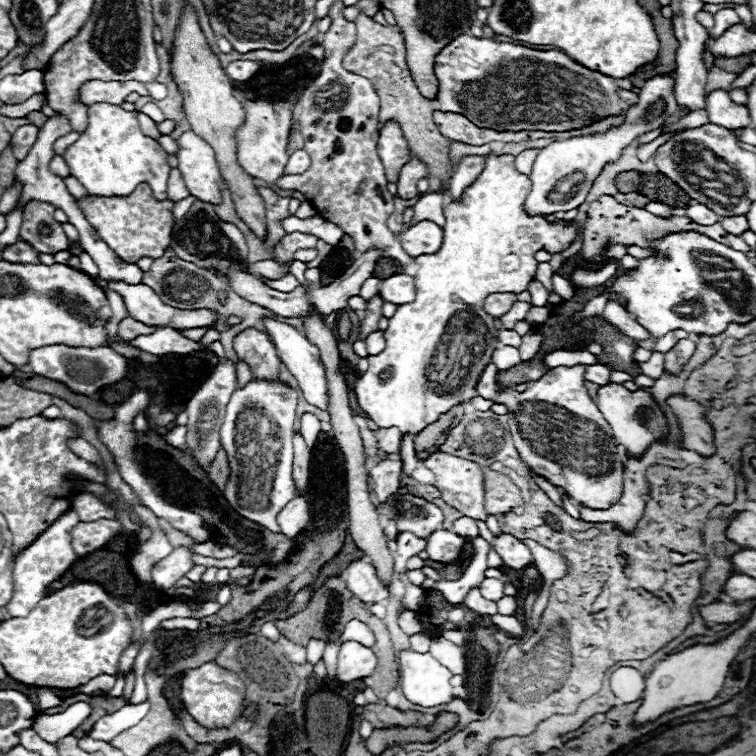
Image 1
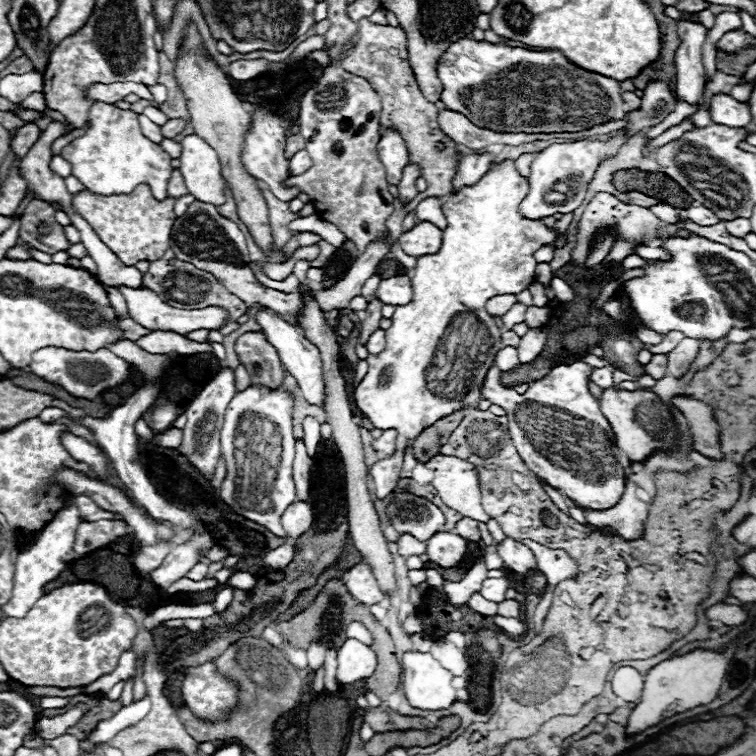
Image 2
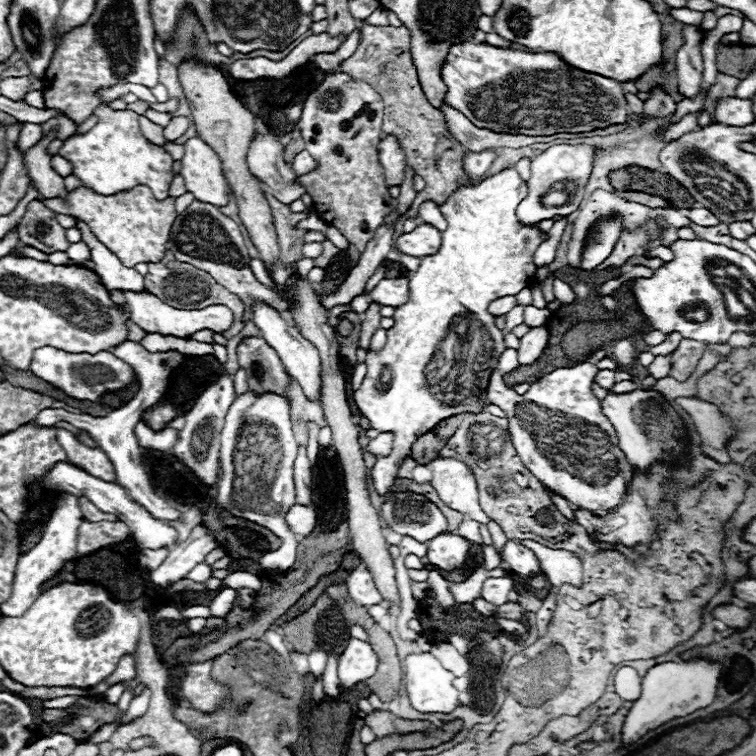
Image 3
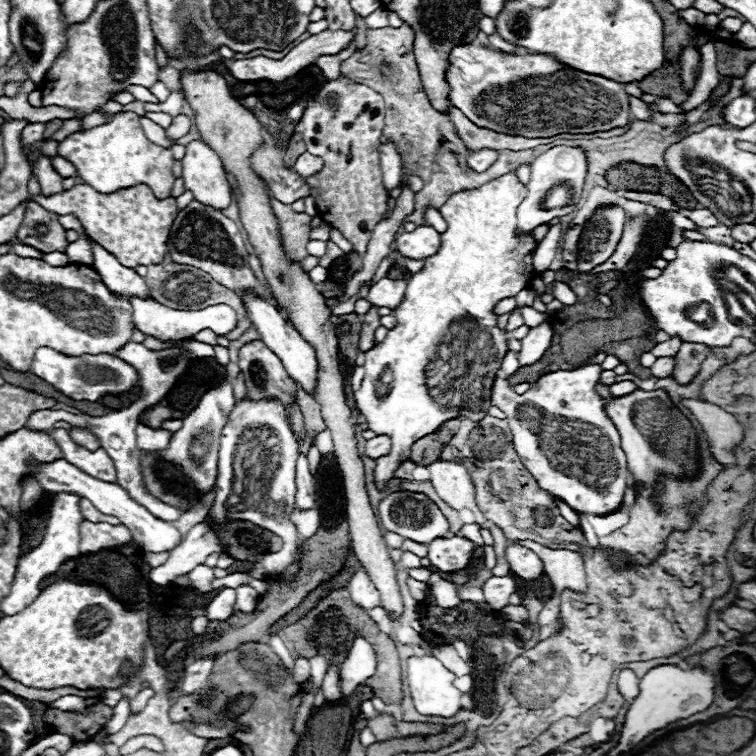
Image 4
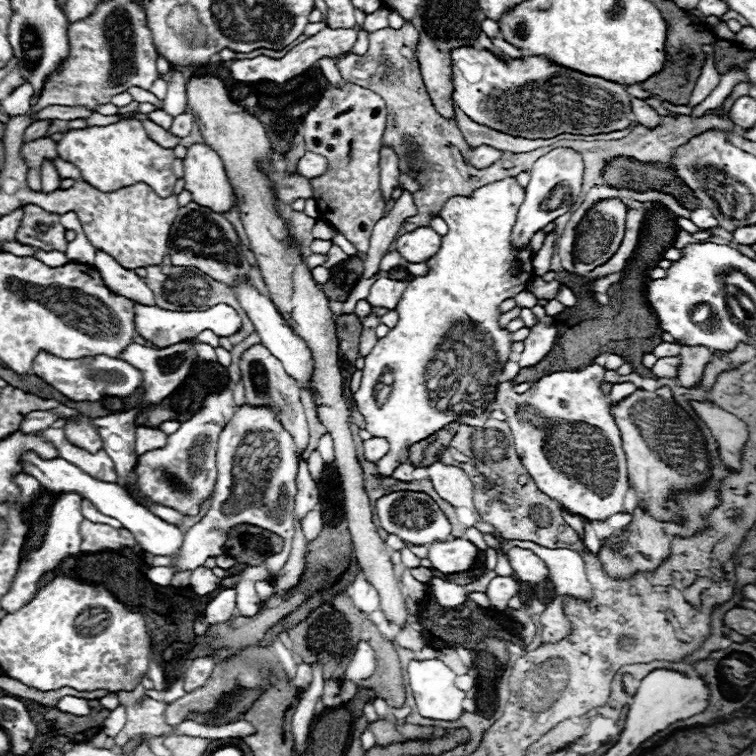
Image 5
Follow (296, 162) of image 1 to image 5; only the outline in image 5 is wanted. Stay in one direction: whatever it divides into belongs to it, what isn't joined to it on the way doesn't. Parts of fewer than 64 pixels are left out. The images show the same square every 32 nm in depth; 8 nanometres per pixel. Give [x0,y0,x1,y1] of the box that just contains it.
[298,152,328,178]

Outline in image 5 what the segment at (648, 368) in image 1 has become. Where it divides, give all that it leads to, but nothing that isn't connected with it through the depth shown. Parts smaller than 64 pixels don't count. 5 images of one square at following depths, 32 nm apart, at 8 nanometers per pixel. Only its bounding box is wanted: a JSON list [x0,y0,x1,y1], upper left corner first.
[652,356,680,378]

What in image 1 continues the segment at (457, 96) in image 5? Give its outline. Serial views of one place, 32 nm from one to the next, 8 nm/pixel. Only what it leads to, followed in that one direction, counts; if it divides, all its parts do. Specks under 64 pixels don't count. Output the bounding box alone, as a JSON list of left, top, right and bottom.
[434,34,624,132]

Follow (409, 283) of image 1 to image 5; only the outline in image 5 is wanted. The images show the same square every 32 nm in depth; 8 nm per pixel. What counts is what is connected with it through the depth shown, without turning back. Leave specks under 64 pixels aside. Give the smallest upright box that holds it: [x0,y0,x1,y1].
[368,278,406,308]

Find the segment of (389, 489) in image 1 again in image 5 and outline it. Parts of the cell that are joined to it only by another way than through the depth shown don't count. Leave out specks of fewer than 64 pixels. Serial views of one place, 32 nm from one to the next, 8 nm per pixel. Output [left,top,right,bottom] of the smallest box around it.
[354,178,534,476]

